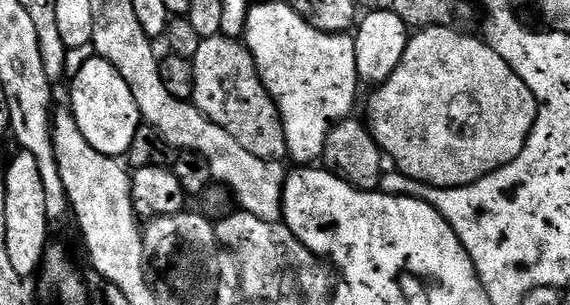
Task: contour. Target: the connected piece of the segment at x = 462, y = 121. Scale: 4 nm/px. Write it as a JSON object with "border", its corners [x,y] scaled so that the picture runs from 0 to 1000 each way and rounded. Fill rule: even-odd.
{"border":[[[788,82],[732,98],[718,125],[712,174],[705,174],[705,200],[698,200],[698,226],[691,226],[691,239],[684,239],[681,262],[665,275],[654,295],[660,302],[646,325],[642,413],[651,430],[656,462],[667,479],[672,505],[682,525],[688,518],[686,544],[702,570],[735,600],[753,600],[758,613],[823,613],[832,593],[867,567],[886,548],[895,528],[902,528],[902,515],[909,515],[909,502],[916,502],[916,489],[930,449],[930,423],[937,423],[937,397],[947,354],[940,341],[937,305],[930,305],[923,266],[916,266],[916,252],[909,252],[909,239],[902,239],[898,216],[854,134],[847,125],[833,128],[828,115],[812,115],[811,105],[798,102],[800,95],[798,85]]]}

